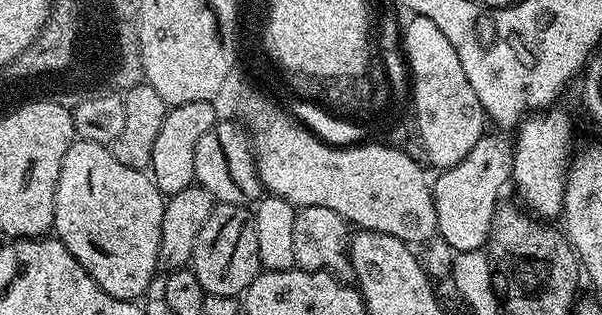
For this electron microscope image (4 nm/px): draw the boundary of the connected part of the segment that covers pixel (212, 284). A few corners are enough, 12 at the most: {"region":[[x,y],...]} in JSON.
{"region":[[215,205],[189,265],[206,295],[245,295],[262,270],[253,213]]}

